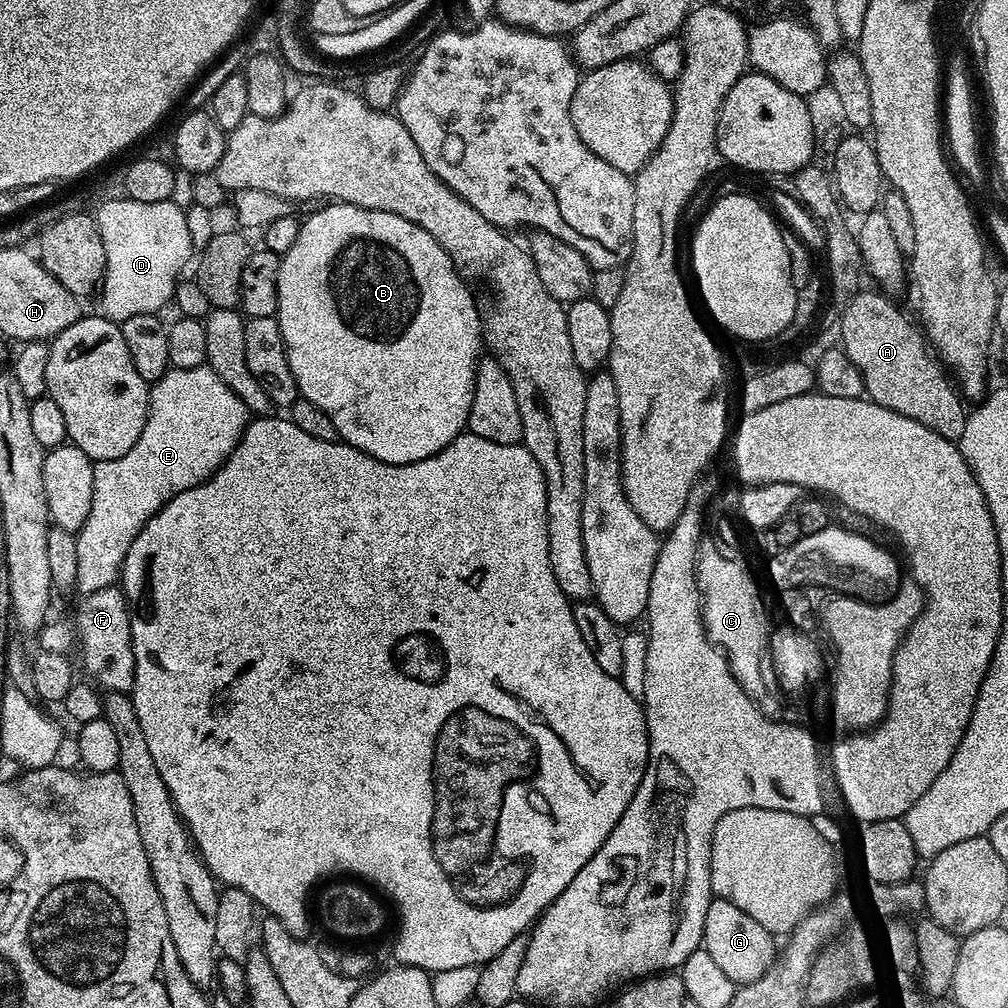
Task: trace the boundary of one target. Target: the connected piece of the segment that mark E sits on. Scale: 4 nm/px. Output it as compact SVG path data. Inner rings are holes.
M169 367L162 379L155 381L151 385L148 393L148 417L146 418L146 426L142 426L142 434L138 438L138 442L134 442L134 446L130 446L130 450L126 450L126 454L122 458L114 458L113 460L98 460L92 465L94 470L94 502L90 502L90 514L86 514L86 522L80 531L75 533L76 545L78 546L78 576L76 578L76 588L81 593L97 592L103 588L111 588L117 583L120 575L120 568L124 565L126 558L126 550L130 550L130 546L134 542L134 538L142 530L142 526L146 526L146 522L151 516L154 516L158 509L167 504L170 498L174 498L182 490L190 490L194 486L198 486L202 481L210 479L217 470L224 465L226 458L234 449L244 434L250 419L250 413L247 406L242 402L242 398L238 398L238 394L234 394L234 390L230 390L230 386L226 386L226 382L222 382L222 378L218 378L218 374L214 374L214 370L210 367L191 368L190 370L182 370L181 368Z

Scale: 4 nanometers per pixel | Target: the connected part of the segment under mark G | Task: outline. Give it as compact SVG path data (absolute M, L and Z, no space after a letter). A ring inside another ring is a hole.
M714 898L706 910L706 922L704 923L704 939L702 946L714 958L726 978L730 978L738 986L754 982L762 976L765 969L772 964L774 948L772 952L773 933L766 931L750 914L738 910L734 902Z

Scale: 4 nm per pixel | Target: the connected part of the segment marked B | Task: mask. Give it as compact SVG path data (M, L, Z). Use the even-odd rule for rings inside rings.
M328 202L325 205L308 221L305 219L301 223L298 238L294 238L294 246L290 246L290 250L284 253L278 270L278 310L275 317L280 322L290 370L296 379L300 396L314 402L314 406L318 406L318 410L322 410L322 414L334 422L337 437L343 443L387 464L422 462L422 458L430 458L454 442L454 438L461 435L468 426L470 406L474 402L476 362L482 355L482 333L476 297L450 262L446 250L442 250L442 246L438 246L438 242L434 242L434 238L430 238L422 226L414 226L406 222L406 218L398 218L398 214L382 210L359 208L343 202Z

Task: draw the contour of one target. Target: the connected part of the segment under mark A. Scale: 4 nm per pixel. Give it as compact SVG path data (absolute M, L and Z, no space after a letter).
M860 290L839 317L840 336L844 339L842 350L863 373L867 399L886 410L894 410L914 422L922 422L922 426L942 434L942 438L953 442L959 441L962 430L966 430L969 409L964 408L965 401L957 385L950 379L945 365L934 355L925 333L921 329L920 332L916 329L915 322L888 297L891 295L880 290L875 291Z

